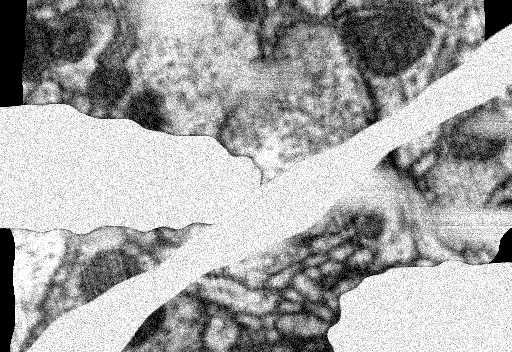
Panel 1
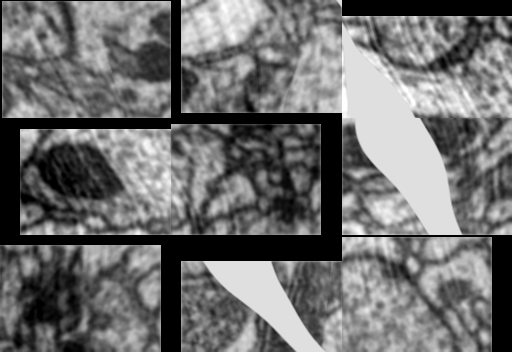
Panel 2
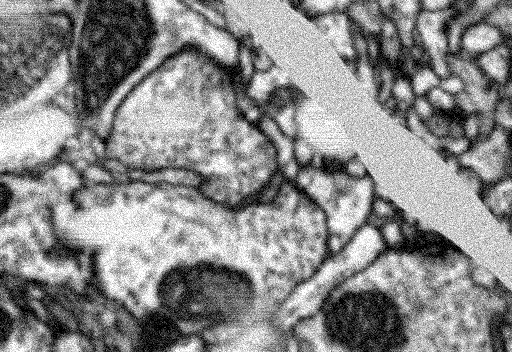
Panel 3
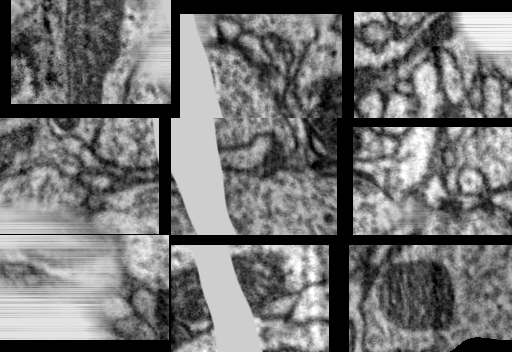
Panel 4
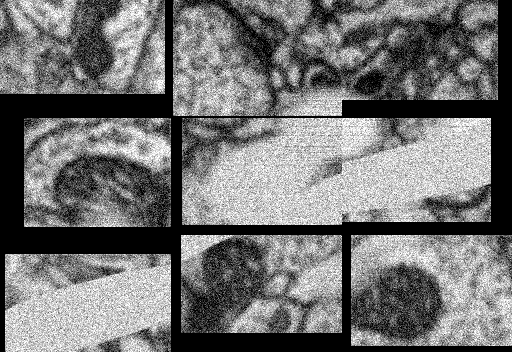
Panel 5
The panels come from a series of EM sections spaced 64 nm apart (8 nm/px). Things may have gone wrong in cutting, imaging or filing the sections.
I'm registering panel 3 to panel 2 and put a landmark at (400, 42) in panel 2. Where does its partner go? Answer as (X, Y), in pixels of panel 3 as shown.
(209, 183)

